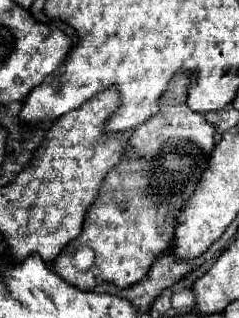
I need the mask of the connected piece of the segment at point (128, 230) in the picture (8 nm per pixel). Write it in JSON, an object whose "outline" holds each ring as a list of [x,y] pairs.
{"outline":[[[179,71],[161,101],[161,111],[133,131],[123,161],[105,177],[99,197],[87,211],[81,231],[83,239],[75,241],[75,245],[93,245],[93,265],[87,271],[75,269],[71,263],[65,263],[71,253],[61,253],[53,263],[53,271],[67,283],[85,291],[91,291],[97,283],[115,283],[125,289],[147,275],[155,255],[169,249],[177,213],[195,191],[215,147],[215,125],[203,113],[187,107],[189,85],[191,73]]]}

